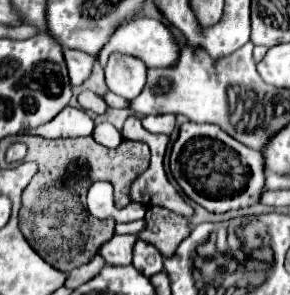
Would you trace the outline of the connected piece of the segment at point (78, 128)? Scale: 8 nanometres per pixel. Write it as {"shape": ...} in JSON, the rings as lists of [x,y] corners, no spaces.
{"shape":[[[67,106],[51,122],[39,126],[37,130],[23,130],[21,134],[35,134],[47,138],[71,138],[71,136],[89,136],[93,132],[93,120],[85,110]]]}

